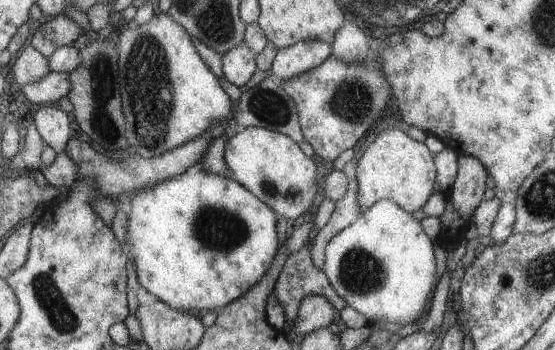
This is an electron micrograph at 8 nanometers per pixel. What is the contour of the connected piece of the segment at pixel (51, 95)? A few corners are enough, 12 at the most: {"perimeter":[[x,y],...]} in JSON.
{"perimeter":[[50,71],[20,85],[35,107],[57,104],[71,91],[69,73]]}

